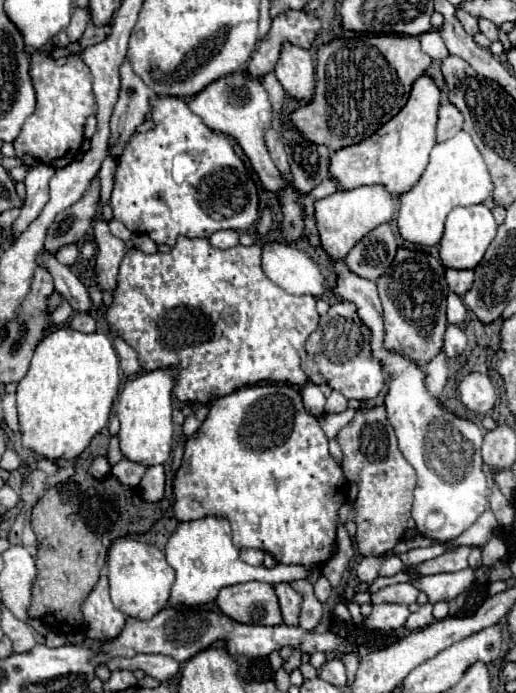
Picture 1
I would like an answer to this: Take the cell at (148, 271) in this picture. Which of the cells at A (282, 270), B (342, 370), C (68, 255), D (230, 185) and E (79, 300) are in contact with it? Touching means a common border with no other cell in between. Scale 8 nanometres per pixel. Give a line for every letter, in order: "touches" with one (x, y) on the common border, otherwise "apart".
A: touches (276, 283)
B: touches (305, 349)
C: apart
D: touches (190, 237)
E: apart

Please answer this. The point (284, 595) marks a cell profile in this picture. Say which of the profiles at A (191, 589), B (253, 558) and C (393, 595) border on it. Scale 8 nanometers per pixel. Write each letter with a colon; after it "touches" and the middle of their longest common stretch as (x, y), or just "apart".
A: touches (282, 582)
B: apart
C: apart

